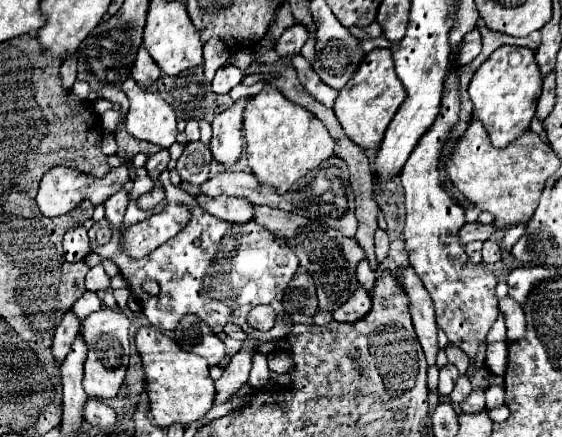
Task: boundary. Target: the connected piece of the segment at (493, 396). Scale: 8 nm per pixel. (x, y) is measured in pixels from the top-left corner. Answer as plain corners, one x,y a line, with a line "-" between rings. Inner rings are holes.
494,385
486,389
486,409
496,409
504,405
504,387
502,385

